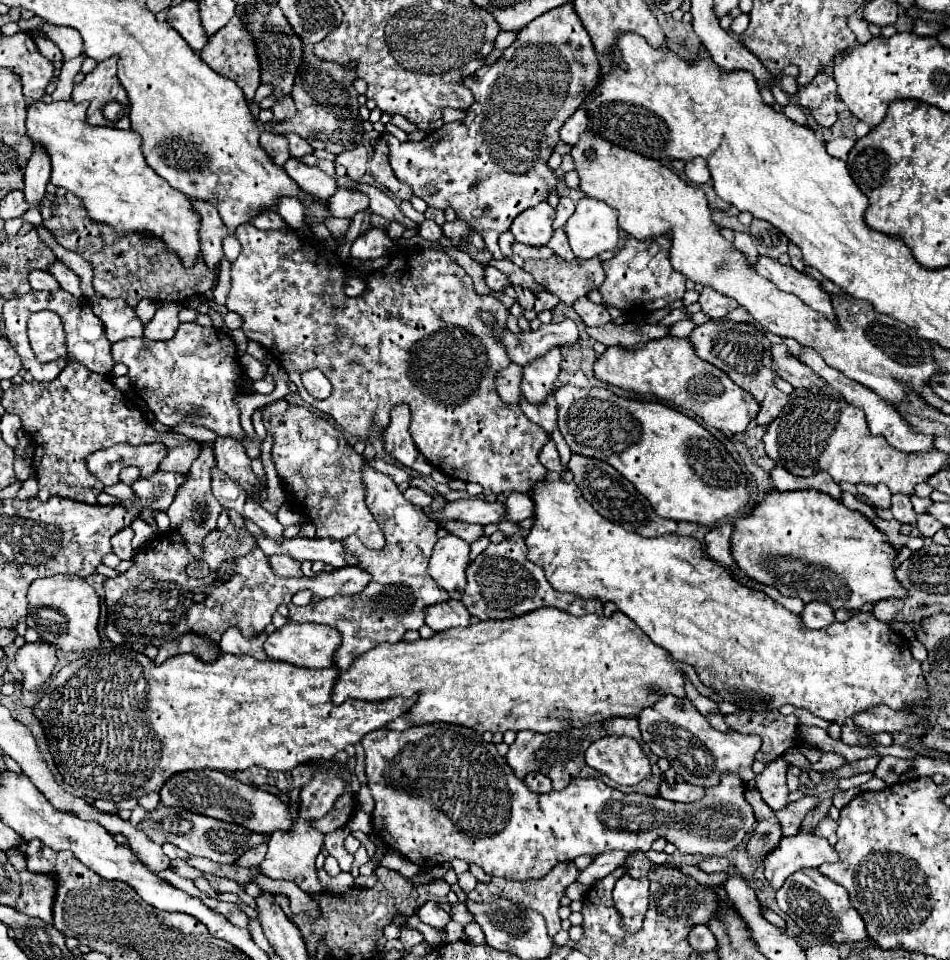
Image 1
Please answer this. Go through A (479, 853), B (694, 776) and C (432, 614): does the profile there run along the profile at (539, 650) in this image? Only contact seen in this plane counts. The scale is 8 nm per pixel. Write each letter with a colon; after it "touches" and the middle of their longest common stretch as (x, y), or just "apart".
A: touches (449, 723)
B: touches (658, 698)
C: touches (452, 628)

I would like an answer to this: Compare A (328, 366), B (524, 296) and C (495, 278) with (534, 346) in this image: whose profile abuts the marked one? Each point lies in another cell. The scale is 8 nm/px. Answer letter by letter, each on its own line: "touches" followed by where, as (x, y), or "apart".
A: touches (502, 344)
B: apart
C: apart

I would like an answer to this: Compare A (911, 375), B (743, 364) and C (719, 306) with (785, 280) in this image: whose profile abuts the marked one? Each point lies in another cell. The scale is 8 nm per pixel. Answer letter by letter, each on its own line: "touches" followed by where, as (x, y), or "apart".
A: touches (802, 300)
B: apart
C: apart

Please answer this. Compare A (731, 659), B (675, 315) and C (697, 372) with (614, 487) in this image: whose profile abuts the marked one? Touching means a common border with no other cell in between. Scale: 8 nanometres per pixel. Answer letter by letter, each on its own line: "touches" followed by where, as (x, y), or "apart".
A: touches (611, 520)
B: apart
C: apart

